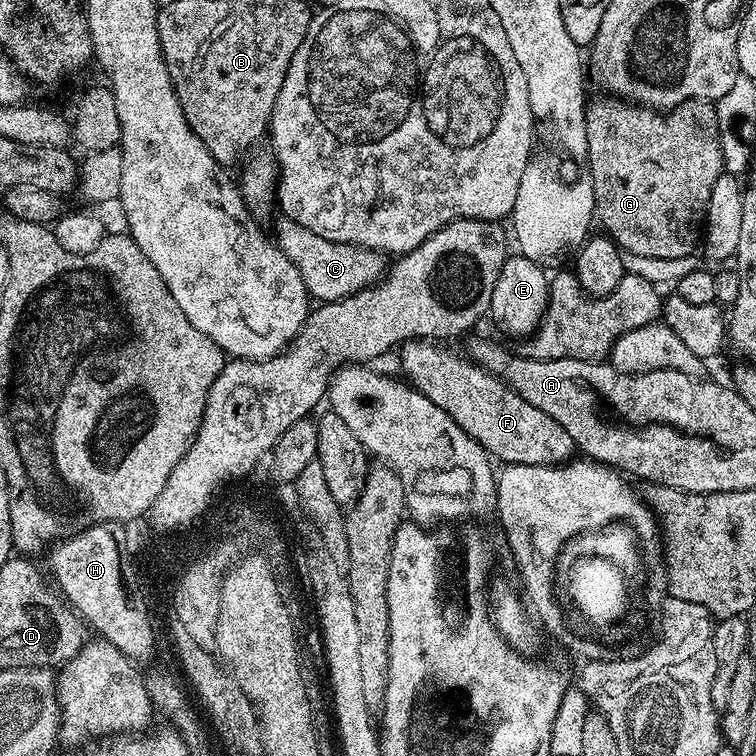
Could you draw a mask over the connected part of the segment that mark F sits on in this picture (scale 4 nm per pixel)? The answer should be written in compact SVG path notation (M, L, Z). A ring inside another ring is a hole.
M417 338L404 341L400 352L400 364L404 367L403 375L407 377L413 388L426 394L434 406L446 410L458 426L470 438L474 438L481 446L488 451L488 455L497 461L505 460L503 463L508 466L523 466L526 468L539 468L543 464L563 464L573 459L577 451L576 443L566 434L566 430L550 417L543 413L537 406L532 406L519 393L515 392L511 384L505 383L499 376L488 372L482 365L476 363L463 352L455 352L452 348L443 348L443 343L433 342L428 338Z

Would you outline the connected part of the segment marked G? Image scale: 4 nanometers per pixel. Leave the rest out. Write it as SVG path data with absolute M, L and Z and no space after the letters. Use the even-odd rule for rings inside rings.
M604 98L608 100L596 100L587 105L584 117L586 118L586 142L588 143L588 154L586 157L586 163L588 163L588 172L587 175L592 181L592 189L594 190L594 198L596 199L596 211L595 215L598 217L599 223L600 220L604 223L603 231L607 235L611 236L613 240L616 241L617 245L623 250L630 251L632 254L640 254L643 257L649 258L685 258L685 256L695 253L697 251L696 243L698 245L702 240L702 229L705 227L706 217L708 215L708 203L711 198L711 191L714 190L714 184L718 180L719 176L725 173L724 170L724 146L720 142L720 127L718 126L718 118L716 117L716 106L715 103L706 101L706 100L687 100L682 102L676 108L669 108L667 111L663 112L654 108L645 108L635 102L625 102L620 98Z

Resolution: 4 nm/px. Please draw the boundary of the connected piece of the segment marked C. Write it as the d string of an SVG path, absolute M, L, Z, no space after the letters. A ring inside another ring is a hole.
M281 215L276 224L275 243L294 262L298 274L302 274L302 282L308 287L309 297L316 302L341 300L358 290L380 283L385 271L385 253L376 252L373 248L359 248L357 244L334 242L330 238L322 238L322 234L314 234L314 230L306 230L289 216Z

